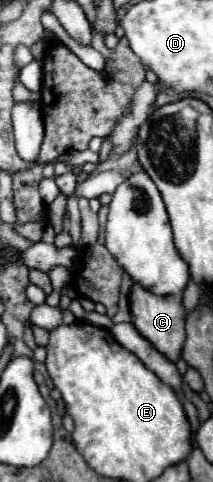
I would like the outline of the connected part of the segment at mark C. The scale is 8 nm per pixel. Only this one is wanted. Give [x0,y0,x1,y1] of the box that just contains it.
[130,283,186,361]

